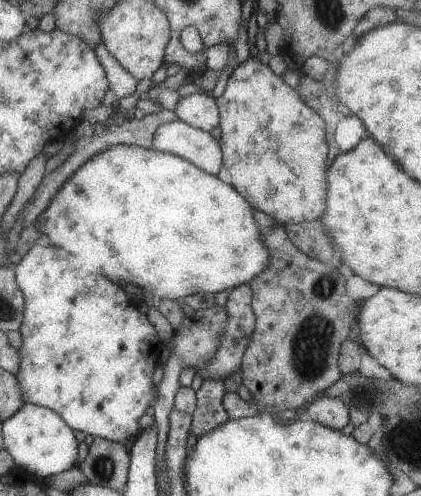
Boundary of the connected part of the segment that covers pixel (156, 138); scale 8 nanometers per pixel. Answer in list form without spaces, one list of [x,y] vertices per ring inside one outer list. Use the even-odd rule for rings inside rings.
[[[172,120],[155,129],[150,143],[153,150],[184,158],[209,174],[222,175],[222,152],[208,131]]]

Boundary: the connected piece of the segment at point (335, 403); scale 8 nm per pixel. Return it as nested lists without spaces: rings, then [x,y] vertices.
[[[320,397],[309,403],[306,408],[309,421],[340,431],[349,422],[348,408],[339,398]]]

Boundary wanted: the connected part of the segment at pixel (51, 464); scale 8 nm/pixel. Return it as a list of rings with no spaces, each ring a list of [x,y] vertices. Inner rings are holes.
[[[23,403],[23,406],[8,416],[2,426],[2,448],[7,450],[13,464],[29,476],[35,478],[49,478],[61,474],[77,465],[77,440],[73,437],[73,429],[62,421],[53,410]]]

